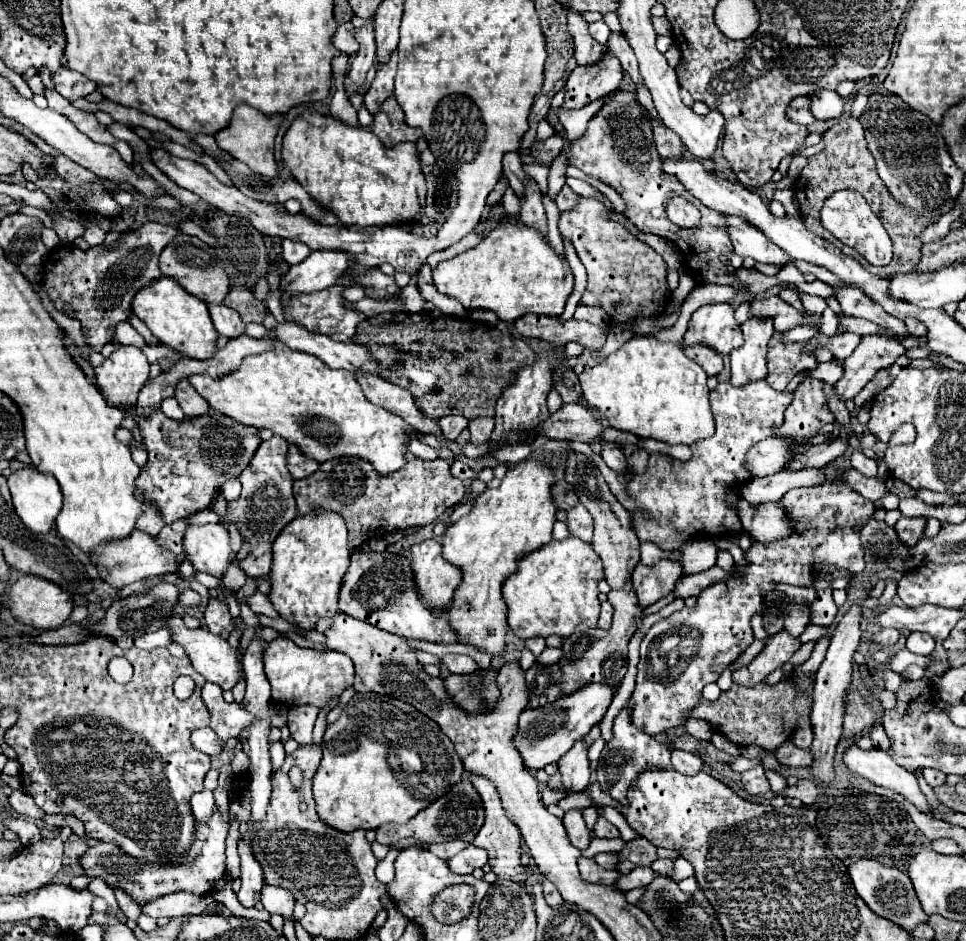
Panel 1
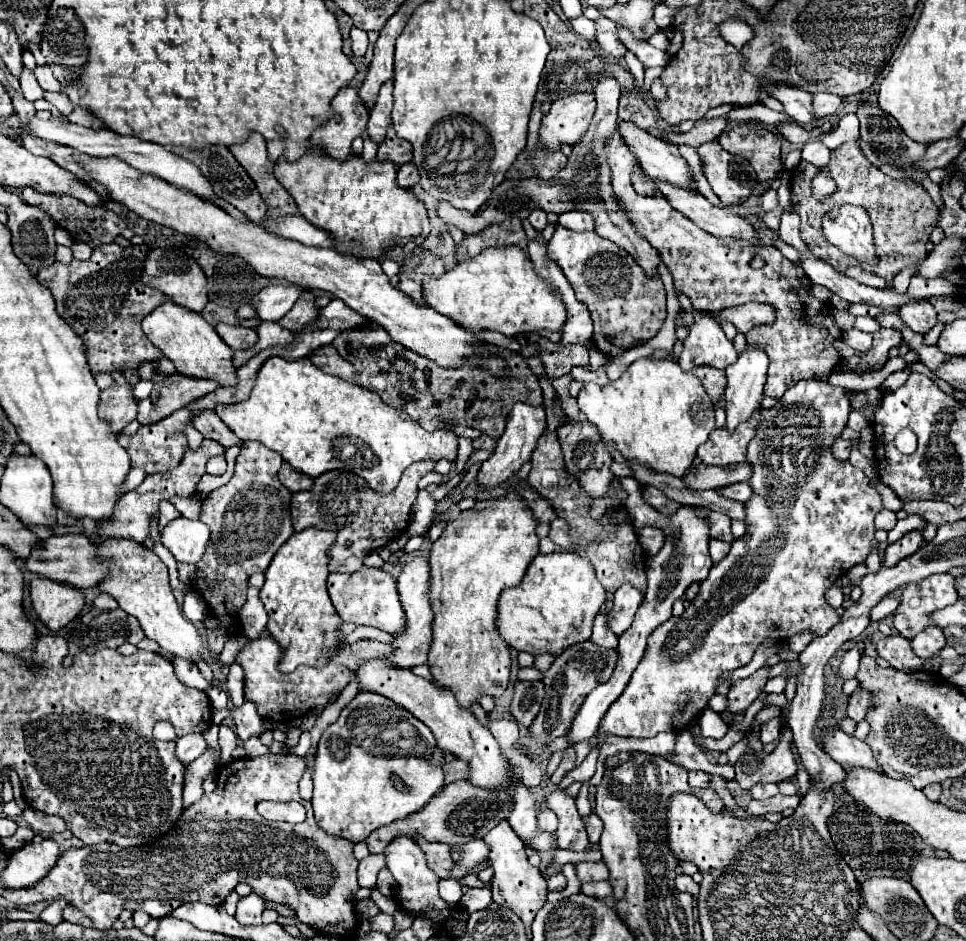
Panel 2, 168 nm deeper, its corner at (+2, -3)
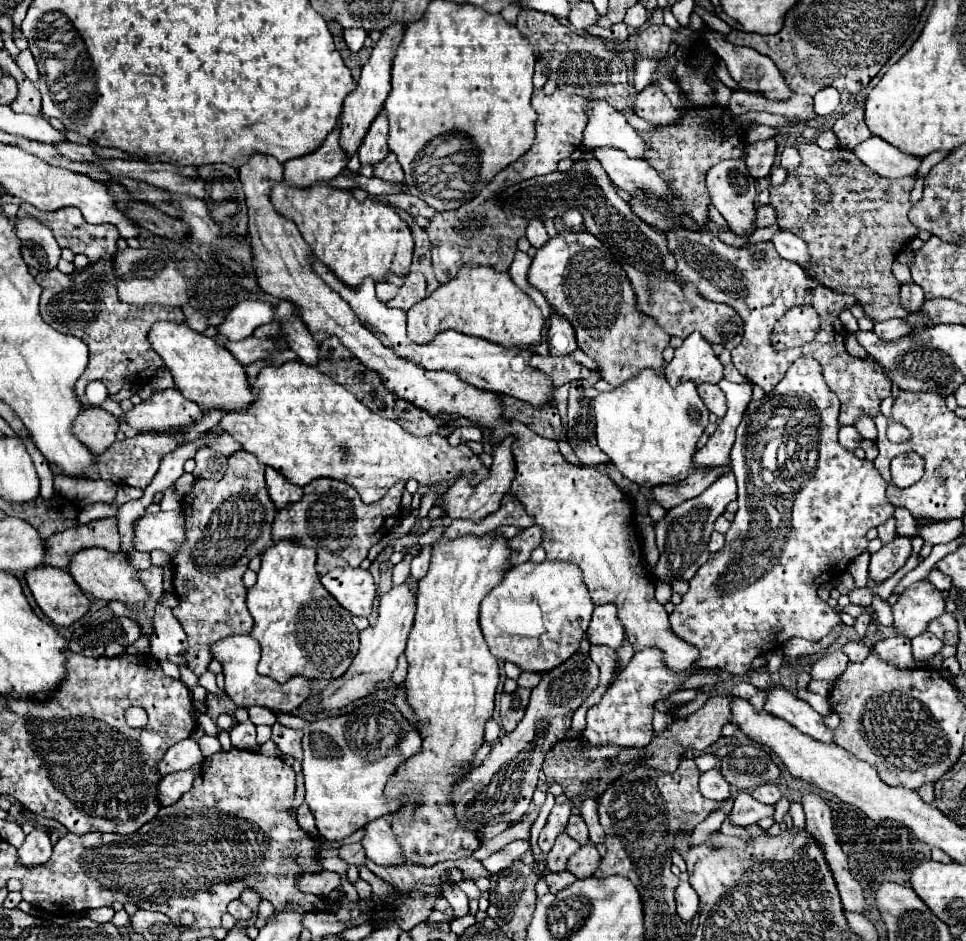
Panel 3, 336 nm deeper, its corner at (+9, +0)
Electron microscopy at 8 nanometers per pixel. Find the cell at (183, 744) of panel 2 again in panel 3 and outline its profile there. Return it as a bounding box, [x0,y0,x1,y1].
[157,739,203,775]

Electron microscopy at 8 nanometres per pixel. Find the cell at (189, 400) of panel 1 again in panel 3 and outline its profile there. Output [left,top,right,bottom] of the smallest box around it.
[207,433,243,457]

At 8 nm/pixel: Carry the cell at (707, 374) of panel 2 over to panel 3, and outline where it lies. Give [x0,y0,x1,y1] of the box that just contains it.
[699,385,727,417]

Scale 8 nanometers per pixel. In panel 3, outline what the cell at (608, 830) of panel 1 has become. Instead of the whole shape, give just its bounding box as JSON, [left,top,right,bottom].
[567,815,589,845]

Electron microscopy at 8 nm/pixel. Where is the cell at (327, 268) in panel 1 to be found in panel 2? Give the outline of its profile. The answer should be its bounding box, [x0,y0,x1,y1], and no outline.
[252,284,306,322]

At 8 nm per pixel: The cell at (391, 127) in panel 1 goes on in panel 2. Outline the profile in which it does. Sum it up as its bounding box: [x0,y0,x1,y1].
[378,126,412,164]

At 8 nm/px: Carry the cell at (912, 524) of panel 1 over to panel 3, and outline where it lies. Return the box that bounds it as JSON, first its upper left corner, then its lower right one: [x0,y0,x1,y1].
[869,537,911,583]

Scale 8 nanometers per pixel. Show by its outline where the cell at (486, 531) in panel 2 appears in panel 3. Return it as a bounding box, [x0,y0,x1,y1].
[385,535,509,867]

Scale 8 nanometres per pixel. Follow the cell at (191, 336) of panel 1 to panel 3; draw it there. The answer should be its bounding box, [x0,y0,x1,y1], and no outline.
[149,321,255,411]

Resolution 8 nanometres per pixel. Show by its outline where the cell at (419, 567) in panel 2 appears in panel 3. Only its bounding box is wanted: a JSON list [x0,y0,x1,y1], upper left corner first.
[317,583,415,711]

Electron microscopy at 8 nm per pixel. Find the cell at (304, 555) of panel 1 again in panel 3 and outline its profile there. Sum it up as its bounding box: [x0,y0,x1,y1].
[247,541,359,683]

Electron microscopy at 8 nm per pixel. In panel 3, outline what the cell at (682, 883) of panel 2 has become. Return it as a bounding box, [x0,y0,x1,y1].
[675,881,699,923]

